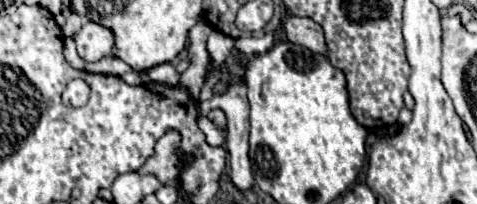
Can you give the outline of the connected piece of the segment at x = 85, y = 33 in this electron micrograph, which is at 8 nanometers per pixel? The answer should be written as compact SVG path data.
M87 22L75 36L75 42L77 52L85 62L101 60L105 54L111 54L113 50L113 34L95 22Z

